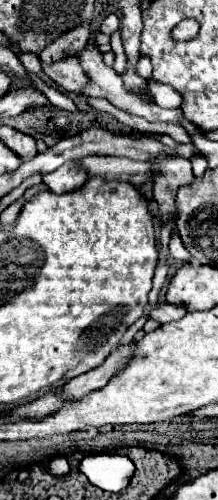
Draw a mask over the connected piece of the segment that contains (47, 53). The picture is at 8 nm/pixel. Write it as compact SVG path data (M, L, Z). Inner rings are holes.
M80 25L64 35L60 35L52 45L48 45L42 53L40 53L40 61L44 65L52 65L52 61L62 61L68 59L70 55L80 53L90 37L90 25Z

